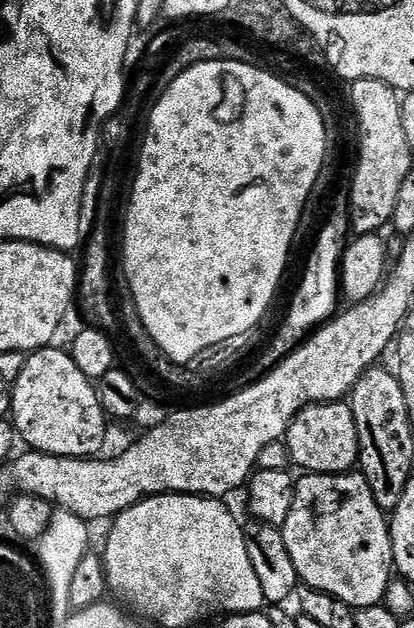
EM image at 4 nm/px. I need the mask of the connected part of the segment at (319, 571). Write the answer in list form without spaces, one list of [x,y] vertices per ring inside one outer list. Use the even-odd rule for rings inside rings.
[[[361,472],[299,476],[292,511],[280,528],[305,588],[332,595],[353,610],[383,604],[392,580],[392,539],[387,514],[377,505]]]

